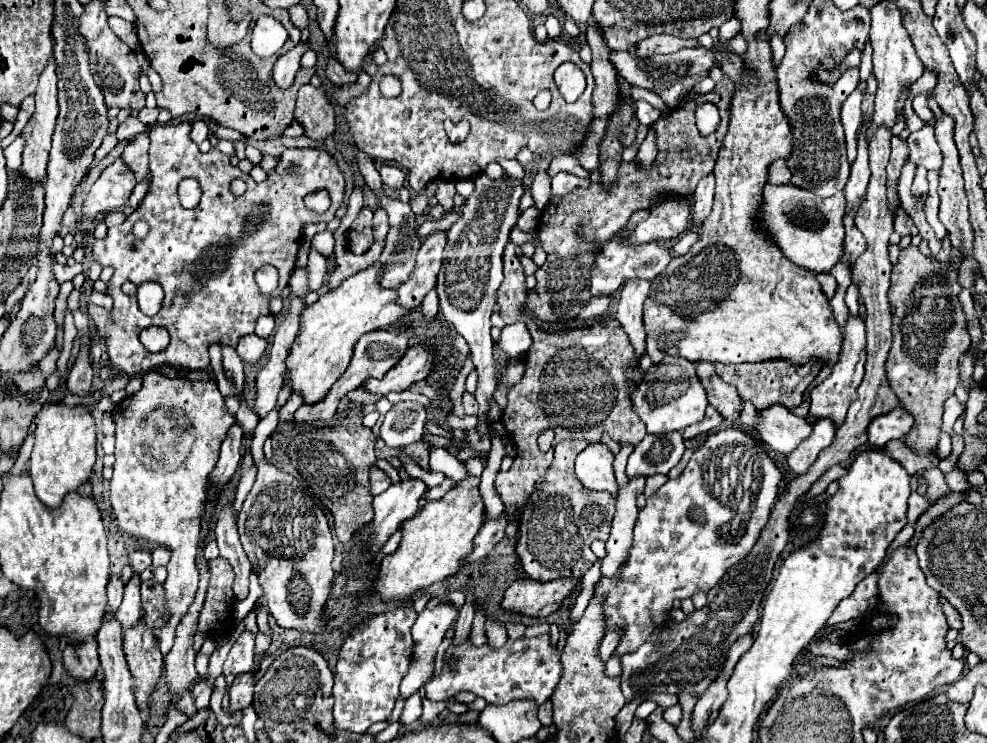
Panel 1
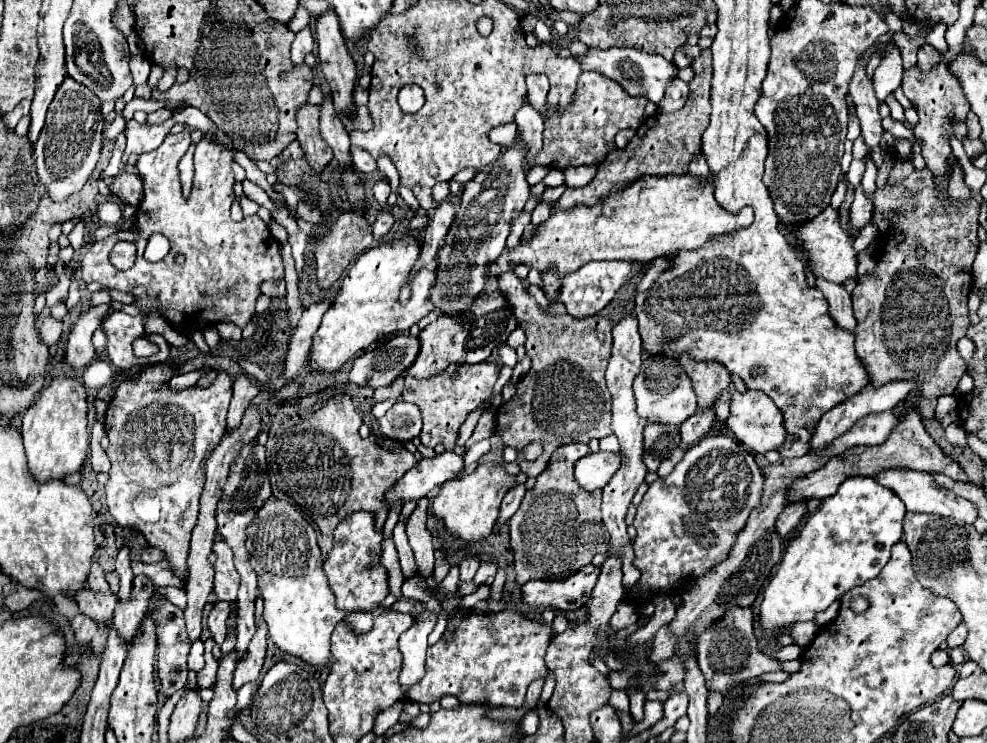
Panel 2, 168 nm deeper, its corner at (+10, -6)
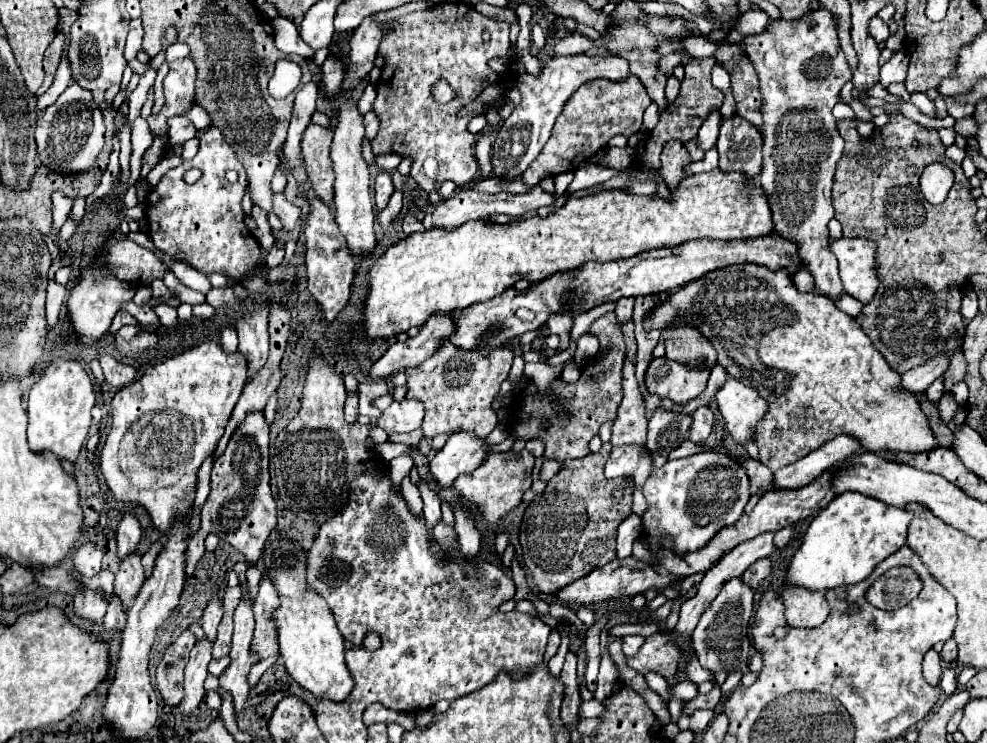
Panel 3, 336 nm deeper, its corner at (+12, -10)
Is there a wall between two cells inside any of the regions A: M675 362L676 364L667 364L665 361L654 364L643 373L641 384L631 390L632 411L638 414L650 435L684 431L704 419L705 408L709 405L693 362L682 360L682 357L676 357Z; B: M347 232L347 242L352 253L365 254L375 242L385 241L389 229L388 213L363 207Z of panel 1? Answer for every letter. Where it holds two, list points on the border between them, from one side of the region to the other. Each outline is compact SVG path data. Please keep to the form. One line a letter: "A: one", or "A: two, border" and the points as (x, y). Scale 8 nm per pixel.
A: one
B: two, border (373, 212), (371, 230), (375, 241)

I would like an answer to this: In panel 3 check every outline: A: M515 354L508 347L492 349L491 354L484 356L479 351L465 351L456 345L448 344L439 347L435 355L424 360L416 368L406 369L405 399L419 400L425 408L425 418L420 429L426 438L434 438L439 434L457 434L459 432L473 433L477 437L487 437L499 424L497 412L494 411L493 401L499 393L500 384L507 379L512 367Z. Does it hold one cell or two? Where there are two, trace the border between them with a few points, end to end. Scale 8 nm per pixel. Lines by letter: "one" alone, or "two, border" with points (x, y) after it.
A: one

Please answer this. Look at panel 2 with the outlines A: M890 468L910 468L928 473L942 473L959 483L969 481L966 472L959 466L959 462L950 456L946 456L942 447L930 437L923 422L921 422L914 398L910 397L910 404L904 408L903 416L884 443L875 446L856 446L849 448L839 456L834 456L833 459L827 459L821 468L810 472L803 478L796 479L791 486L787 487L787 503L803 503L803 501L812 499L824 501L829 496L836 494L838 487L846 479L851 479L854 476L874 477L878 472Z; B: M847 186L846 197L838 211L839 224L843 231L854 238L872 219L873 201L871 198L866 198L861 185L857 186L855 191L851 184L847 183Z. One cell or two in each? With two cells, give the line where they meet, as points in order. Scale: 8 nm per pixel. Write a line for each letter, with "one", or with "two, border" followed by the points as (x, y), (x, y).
A: one
B: two, border (855, 191), (849, 208), (849, 222), (859, 229)

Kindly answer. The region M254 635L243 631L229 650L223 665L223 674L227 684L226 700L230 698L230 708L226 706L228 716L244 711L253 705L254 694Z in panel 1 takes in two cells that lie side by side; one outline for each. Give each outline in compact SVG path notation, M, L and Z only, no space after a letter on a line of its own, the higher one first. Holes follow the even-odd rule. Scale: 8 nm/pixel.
M243 631L240 637L232 643L228 657L226 657L223 665L223 674L226 677L227 687L232 685L236 675L255 670L254 638L251 633Z
M254 671L241 673L236 675L232 685L227 687L226 700L230 698L230 708L226 706L225 713L228 716L236 714L236 712L244 711L245 708L253 705L254 694Z

